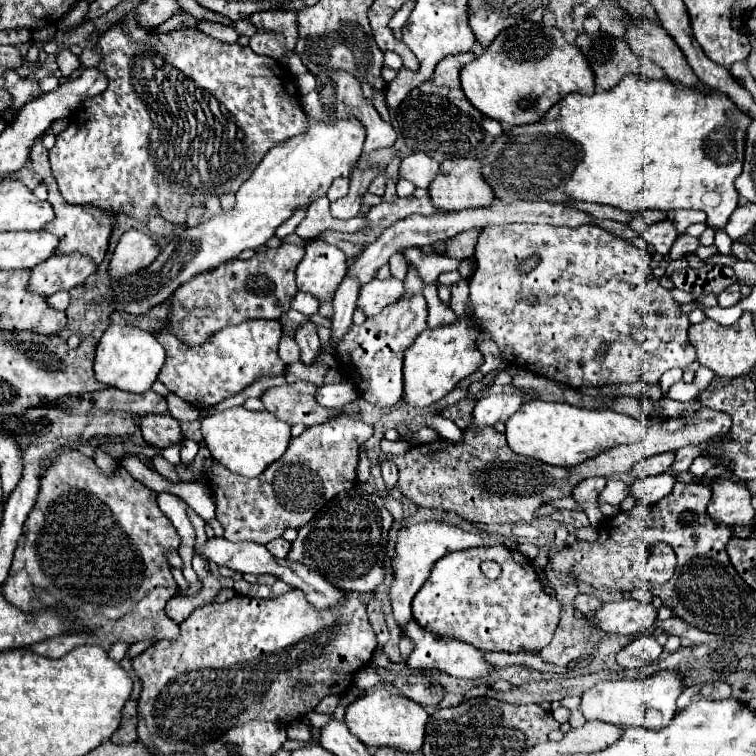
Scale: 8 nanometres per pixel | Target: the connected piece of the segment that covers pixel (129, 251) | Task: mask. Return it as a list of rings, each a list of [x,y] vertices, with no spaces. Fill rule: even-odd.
[[[131,228],[121,236],[115,248],[115,254],[109,266],[109,276],[121,278],[125,274],[133,274],[143,266],[149,266],[159,256],[159,252],[161,248],[151,234]]]

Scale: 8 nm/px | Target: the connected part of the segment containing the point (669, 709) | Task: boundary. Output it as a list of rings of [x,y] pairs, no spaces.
[[[661,670],[643,680],[617,680],[599,682],[581,696],[581,712],[587,720],[601,720],[615,726],[645,726],[661,728],[667,726],[677,712],[677,698],[685,690],[685,676],[681,672]]]

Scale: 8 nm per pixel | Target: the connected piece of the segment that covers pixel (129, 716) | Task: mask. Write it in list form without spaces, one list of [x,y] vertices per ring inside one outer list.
[[[129,700],[123,708],[123,718],[117,732],[111,736],[113,742],[133,742],[137,740],[137,700]]]

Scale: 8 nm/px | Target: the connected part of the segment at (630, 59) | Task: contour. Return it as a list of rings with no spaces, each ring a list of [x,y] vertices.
[[[581,32],[575,40],[575,44],[581,48],[581,52],[585,54],[589,66],[593,68],[595,72],[595,84],[601,88],[601,90],[609,90],[613,88],[625,74],[641,74],[641,76],[647,76],[647,78],[665,78],[665,72],[661,70],[659,64],[655,62],[649,62],[645,58],[641,58],[639,54],[635,54],[625,40],[621,38],[615,38],[615,36],[609,36],[605,32],[595,32],[595,34],[587,34],[587,32]]]

